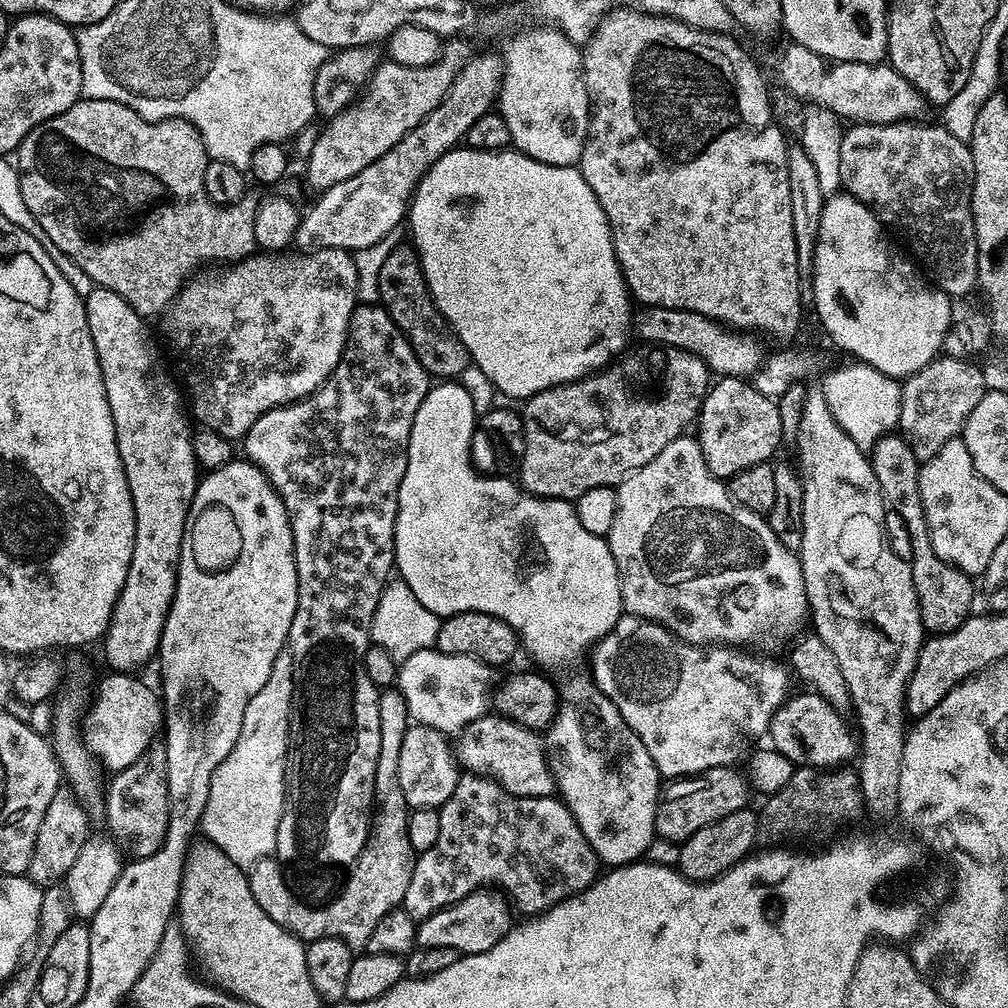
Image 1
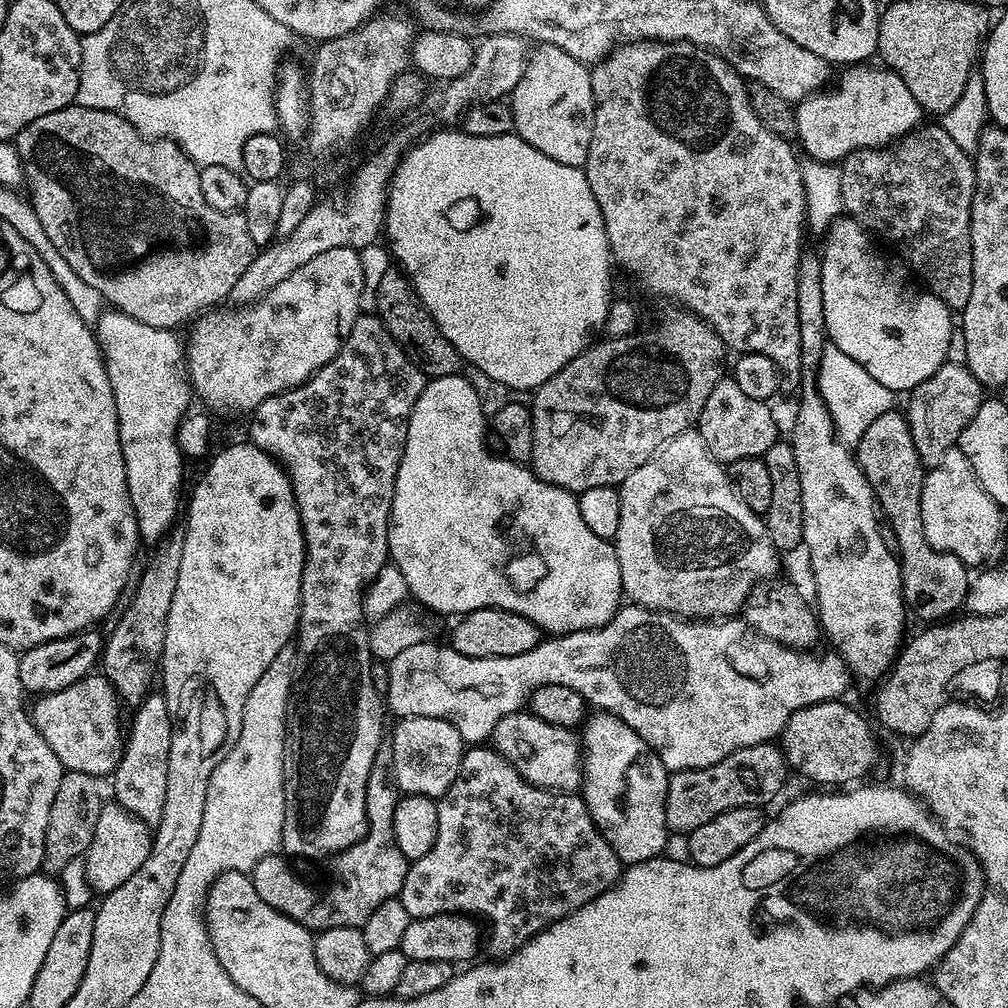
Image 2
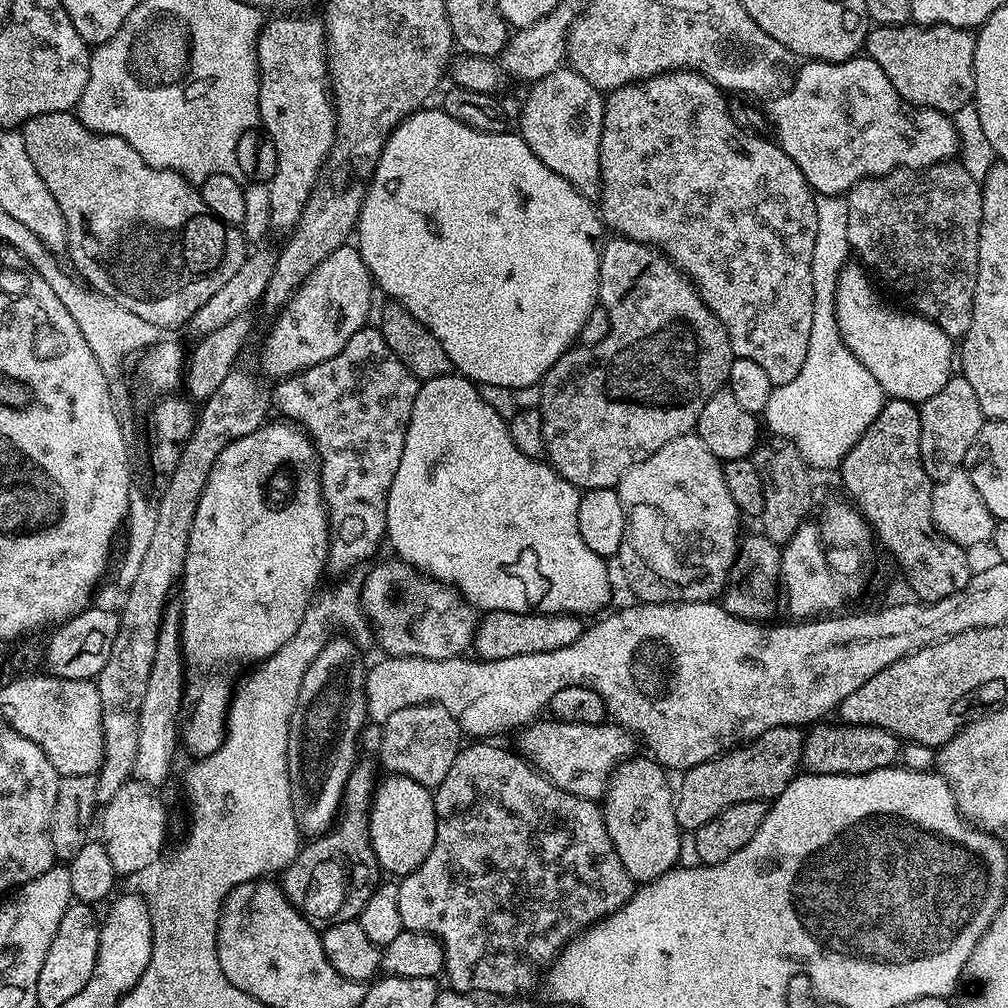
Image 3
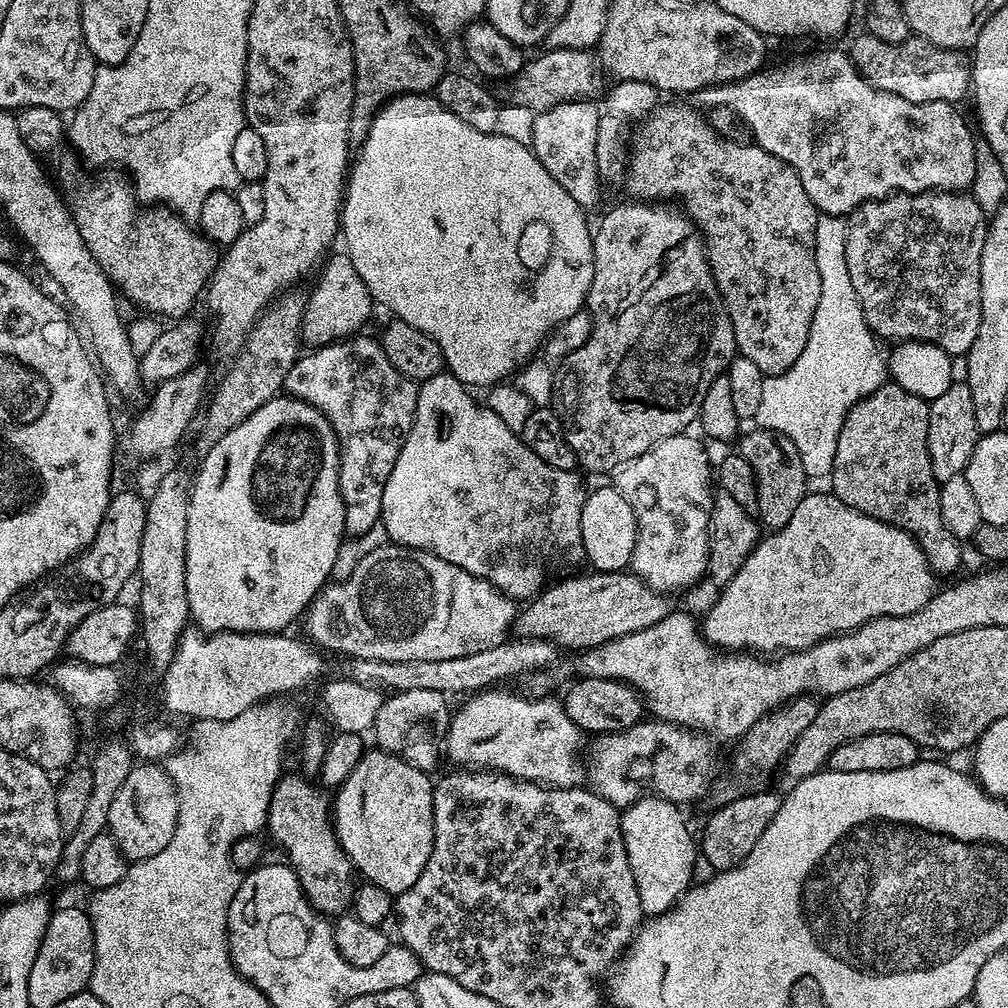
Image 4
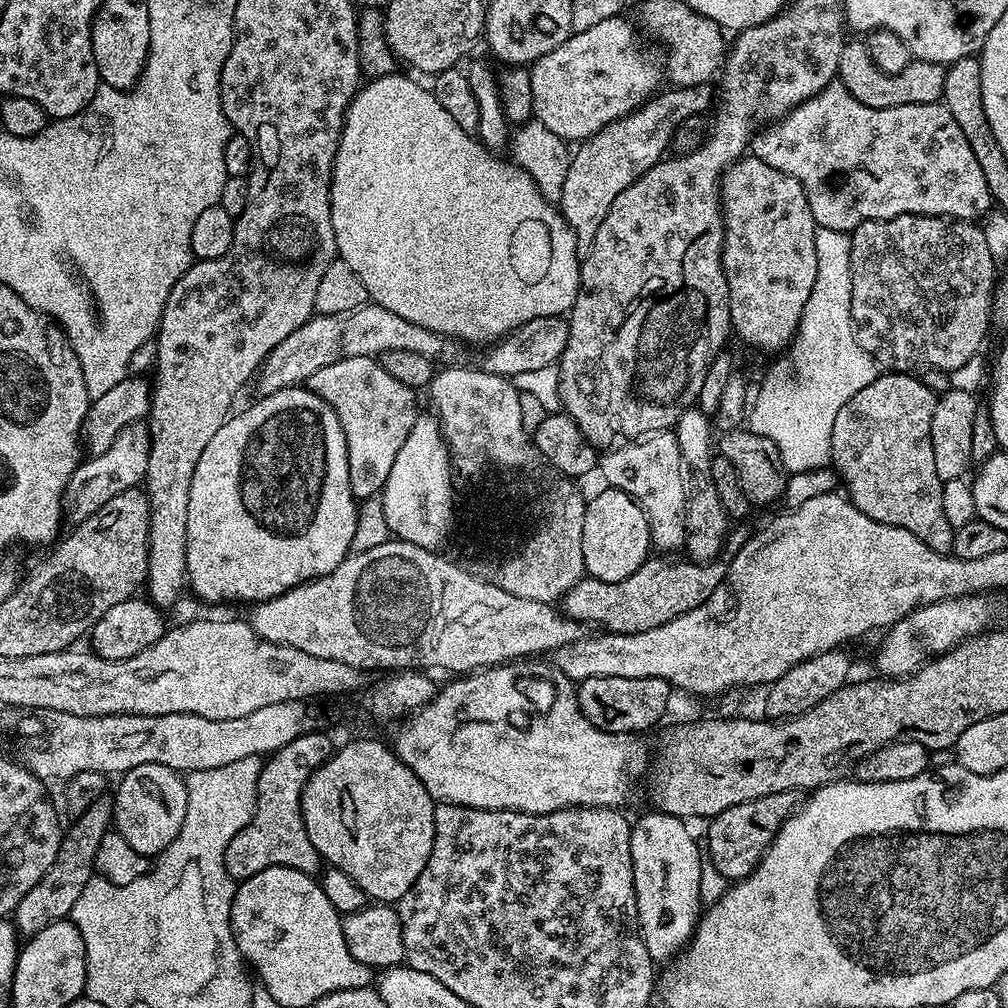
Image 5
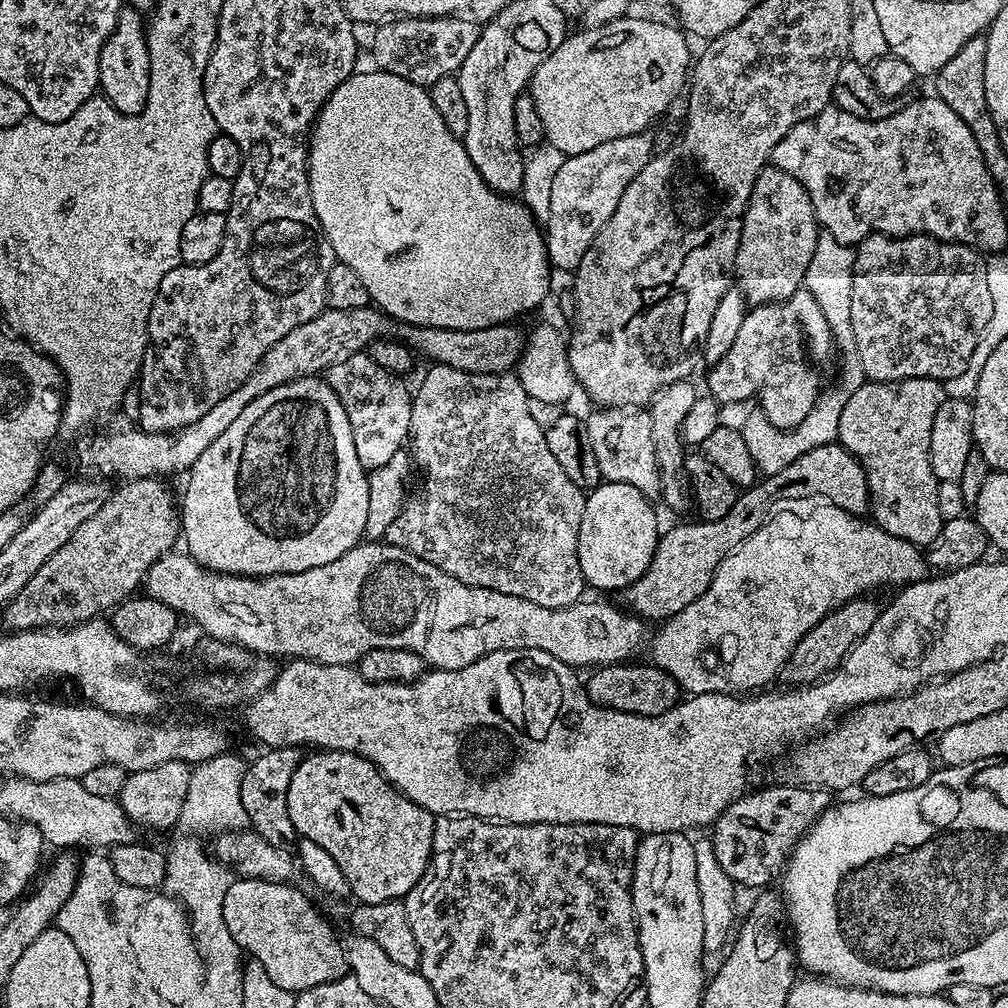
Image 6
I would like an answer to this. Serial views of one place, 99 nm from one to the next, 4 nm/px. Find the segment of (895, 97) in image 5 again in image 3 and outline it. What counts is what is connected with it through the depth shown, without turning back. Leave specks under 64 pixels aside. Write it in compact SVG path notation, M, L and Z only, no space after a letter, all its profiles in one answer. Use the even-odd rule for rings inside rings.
M918 24L876 26L869 31L863 51L894 82L894 90L904 100L919 108L933 108L945 114L954 114L962 106L973 103L975 35L969 29L949 24Z

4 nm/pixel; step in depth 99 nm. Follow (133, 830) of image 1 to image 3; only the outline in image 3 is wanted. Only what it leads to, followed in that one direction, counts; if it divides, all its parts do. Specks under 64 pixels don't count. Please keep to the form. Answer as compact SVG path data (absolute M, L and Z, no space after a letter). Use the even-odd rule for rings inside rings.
M168 606L160 619L154 660L150 662L150 678L146 682L146 695L142 701L142 714L138 714L138 754L134 757L132 774L143 784L161 786L172 772L172 751L178 748L178 717L182 712L185 687L186 665L180 651L180 609Z

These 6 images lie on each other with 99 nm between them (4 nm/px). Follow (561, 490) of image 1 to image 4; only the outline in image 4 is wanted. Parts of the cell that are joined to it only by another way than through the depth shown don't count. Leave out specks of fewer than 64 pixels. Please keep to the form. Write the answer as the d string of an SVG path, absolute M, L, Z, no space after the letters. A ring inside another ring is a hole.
M628 202L632 204L620 204L617 208L612 208L600 220L600 225L595 225L594 235L592 237L592 253L594 254L594 278L590 282L590 290L586 301L586 311L592 316L592 333L590 338L586 338L586 342L582 346L578 346L578 350L574 350L574 354L565 356L563 360L555 365L554 375L552 377L552 404L556 413L560 416L560 421L564 424L564 433L566 434L566 442L570 442L570 450L574 450L576 455L576 463L582 469L588 472L605 472L611 473L613 470L625 464L630 458L638 458L642 454L646 454L646 450L650 450L658 442L662 442L671 436L678 436L689 431L691 424L697 423L700 415L700 407L702 406L702 398L706 398L706 390L710 390L710 382L714 382L714 378L725 375L726 369L733 356L737 355L736 339L734 338L734 326L728 317L728 311L724 305L724 299L720 296L720 291L716 288L716 283L712 277L712 271L708 265L708 256L704 253L704 238L700 235L700 231L696 229L695 224L688 219L687 215L679 207L669 206L664 202Z

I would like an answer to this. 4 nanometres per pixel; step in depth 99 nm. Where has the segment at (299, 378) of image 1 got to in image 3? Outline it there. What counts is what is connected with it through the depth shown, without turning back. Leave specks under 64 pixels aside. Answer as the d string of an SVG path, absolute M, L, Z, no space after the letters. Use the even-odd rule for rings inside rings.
M345 246L334 250L330 258L318 262L318 266L300 284L300 289L288 299L288 303L280 309L268 337L264 340L264 353L260 356L260 364L264 367L263 375L283 378L292 376L296 372L305 372L308 368L318 366L326 362L326 358L334 358L359 328L369 323L368 311L372 308L372 292L374 285L372 276L368 273L366 262L362 262L362 254L359 247Z

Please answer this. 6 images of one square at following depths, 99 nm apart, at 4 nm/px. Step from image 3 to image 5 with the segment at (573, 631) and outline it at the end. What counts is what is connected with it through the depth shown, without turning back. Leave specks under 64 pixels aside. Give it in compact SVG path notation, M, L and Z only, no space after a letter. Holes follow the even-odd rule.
M649 558L630 578L622 582L602 582L598 578L585 575L579 580L562 601L563 615L577 620L581 626L597 624L597 629L618 634L638 634L642 630L654 630L666 622L681 616L694 606L702 606L710 594L722 582L728 569L722 559L713 564L695 564L692 560L655 560Z

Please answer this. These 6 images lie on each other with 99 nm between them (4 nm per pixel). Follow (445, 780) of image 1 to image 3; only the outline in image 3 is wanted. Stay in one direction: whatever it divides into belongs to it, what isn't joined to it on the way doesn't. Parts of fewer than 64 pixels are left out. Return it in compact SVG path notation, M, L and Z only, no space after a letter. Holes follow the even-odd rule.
M407 704L402 710L394 710L379 731L379 763L385 764L389 773L414 778L414 782L433 790L450 774L462 747L460 723L441 704Z

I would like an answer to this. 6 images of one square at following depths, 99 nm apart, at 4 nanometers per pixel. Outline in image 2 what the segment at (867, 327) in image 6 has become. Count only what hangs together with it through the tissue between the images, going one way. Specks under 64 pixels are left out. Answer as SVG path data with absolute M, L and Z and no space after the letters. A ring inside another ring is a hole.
M921 126L885 147L863 148L850 153L839 169L844 212L877 237L885 236L904 255L903 263L924 279L923 287L933 292L947 308L963 310L966 302L970 302L972 285L972 203L976 193L973 157L946 134L943 126Z

